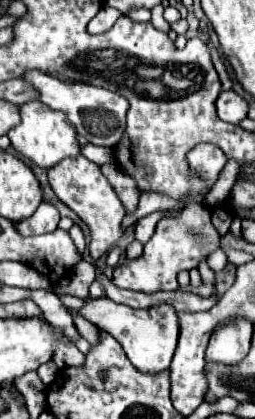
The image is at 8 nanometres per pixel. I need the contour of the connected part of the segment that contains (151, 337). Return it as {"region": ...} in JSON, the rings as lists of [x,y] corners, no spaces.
{"region":[[[91,299],[83,309],[69,309],[71,315],[81,315],[95,323],[99,329],[109,331],[127,353],[129,361],[139,369],[139,373],[155,375],[169,367],[169,361],[173,359],[177,337],[179,337],[179,325],[177,325],[177,311],[169,305],[153,307],[153,309],[131,309],[127,305],[117,305],[111,299]]]}

